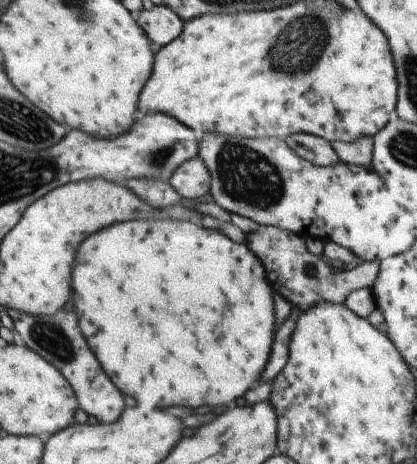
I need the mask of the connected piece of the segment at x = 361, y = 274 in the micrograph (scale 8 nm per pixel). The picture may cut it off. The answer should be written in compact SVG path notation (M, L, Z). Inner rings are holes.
M259 225L250 233L245 234L249 240L249 248L257 255L271 276L271 286L275 292L284 297L292 306L299 307L303 311L315 308L322 303L346 304L348 296L362 288L373 288L377 274L379 274L379 262L362 261L352 269L340 269L331 267L329 261L323 256L316 256L307 250L307 242L299 233L282 229L273 225Z

